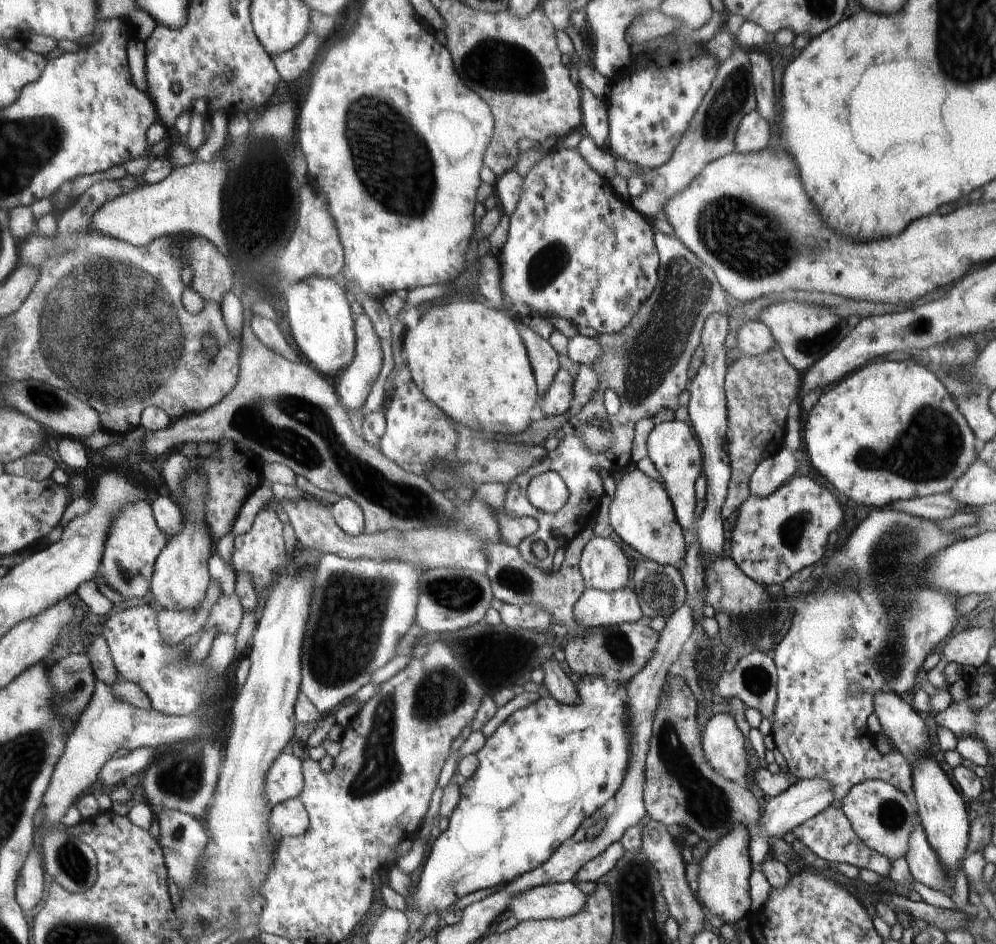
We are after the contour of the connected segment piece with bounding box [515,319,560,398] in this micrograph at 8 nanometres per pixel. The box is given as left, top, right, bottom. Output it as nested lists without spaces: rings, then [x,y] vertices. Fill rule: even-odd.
[[[516,319],[518,323],[519,333],[526,343],[527,353],[530,355],[531,365],[534,367],[536,386],[539,389],[539,398],[544,398],[546,392],[550,388],[554,377],[560,370],[560,362],[558,362],[558,354],[550,341],[545,340],[531,330],[526,321]]]

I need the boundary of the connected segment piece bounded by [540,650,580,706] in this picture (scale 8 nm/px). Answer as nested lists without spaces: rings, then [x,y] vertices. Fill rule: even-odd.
[[[548,650],[546,651],[546,657],[545,662],[540,667],[545,674],[543,684],[547,686],[552,698],[555,698],[558,702],[568,704],[568,706],[574,706],[580,700],[576,685],[562,670],[560,663],[557,660],[550,659]]]

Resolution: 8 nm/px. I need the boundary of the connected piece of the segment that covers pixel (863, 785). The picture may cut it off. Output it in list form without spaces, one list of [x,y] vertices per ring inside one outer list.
[[[867,780],[855,785],[839,803],[839,807],[850,821],[856,836],[868,848],[890,860],[906,856],[908,838],[911,838],[912,830],[919,820],[919,810],[914,798],[911,799],[904,791],[892,786],[892,783]]]

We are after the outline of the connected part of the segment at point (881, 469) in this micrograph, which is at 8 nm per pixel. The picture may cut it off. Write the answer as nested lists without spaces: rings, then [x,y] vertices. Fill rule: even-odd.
[[[885,360],[884,362],[872,362],[863,365],[860,369],[841,378],[840,382],[828,386],[822,391],[818,401],[803,417],[802,424],[802,436],[804,436],[811,466],[814,466],[819,475],[830,482],[838,492],[848,497],[849,501],[855,504],[866,504],[870,510],[889,508],[893,502],[898,502],[903,498],[922,498],[937,494],[947,495],[952,490],[954,482],[958,482],[958,478],[976,462],[974,434],[972,434],[973,430],[967,422],[966,416],[959,410],[958,404],[954,401],[947,387],[944,386],[944,383],[940,382],[940,379],[936,378],[936,375],[928,370],[928,367],[922,366],[914,360]]]

